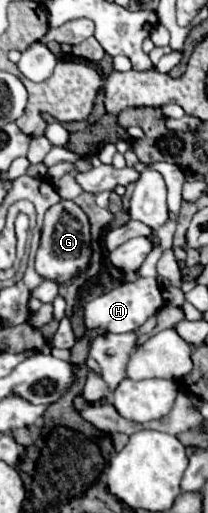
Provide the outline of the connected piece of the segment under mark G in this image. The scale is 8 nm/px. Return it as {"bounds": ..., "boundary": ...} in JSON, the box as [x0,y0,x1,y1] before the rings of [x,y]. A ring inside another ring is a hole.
{"bounds":[35,201,91,287],"boundary":[[[61,201],[45,213],[45,223],[41,231],[41,245],[35,257],[35,271],[45,281],[55,281],[59,287],[71,285],[73,277],[85,273],[91,265],[91,223],[85,211],[73,201]]]}

